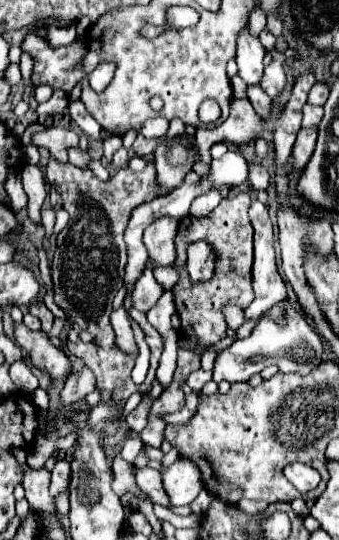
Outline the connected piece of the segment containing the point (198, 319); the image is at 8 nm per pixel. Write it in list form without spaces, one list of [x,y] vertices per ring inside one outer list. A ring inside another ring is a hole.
[[[238,193],[228,199],[222,199],[222,203],[204,219],[196,217],[184,217],[178,227],[176,235],[176,261],[174,269],[180,271],[180,279],[172,287],[176,311],[182,321],[180,335],[202,341],[204,345],[214,345],[226,337],[226,321],[222,315],[224,305],[238,305],[246,309],[254,301],[252,281],[250,281],[250,265],[252,265],[252,225],[248,217],[250,209],[250,195]],[[206,239],[216,251],[218,251],[218,263],[216,263],[216,275],[210,281],[204,283],[190,283],[188,275],[184,273],[186,267],[186,249],[190,243]]]

